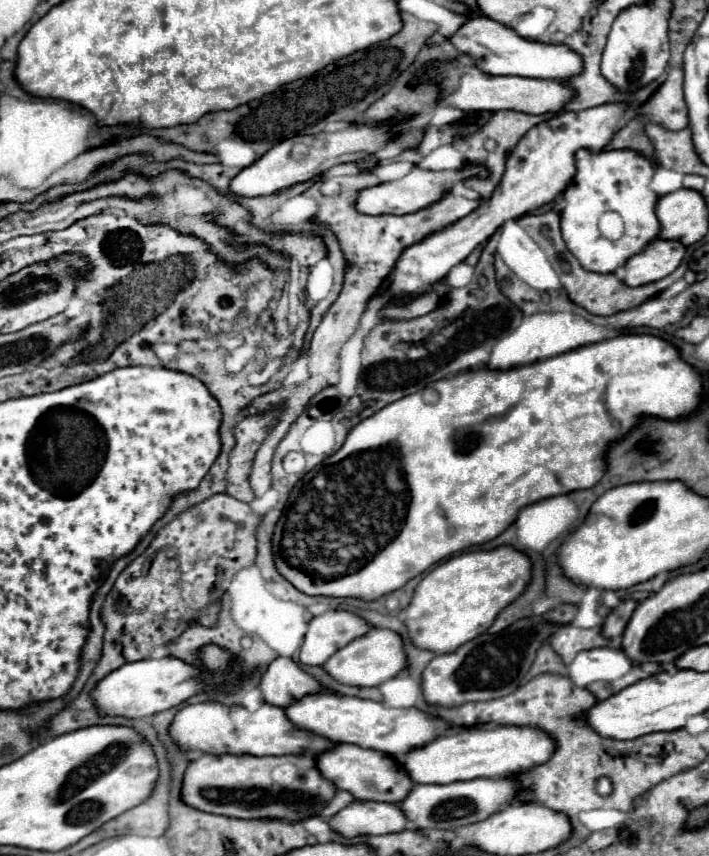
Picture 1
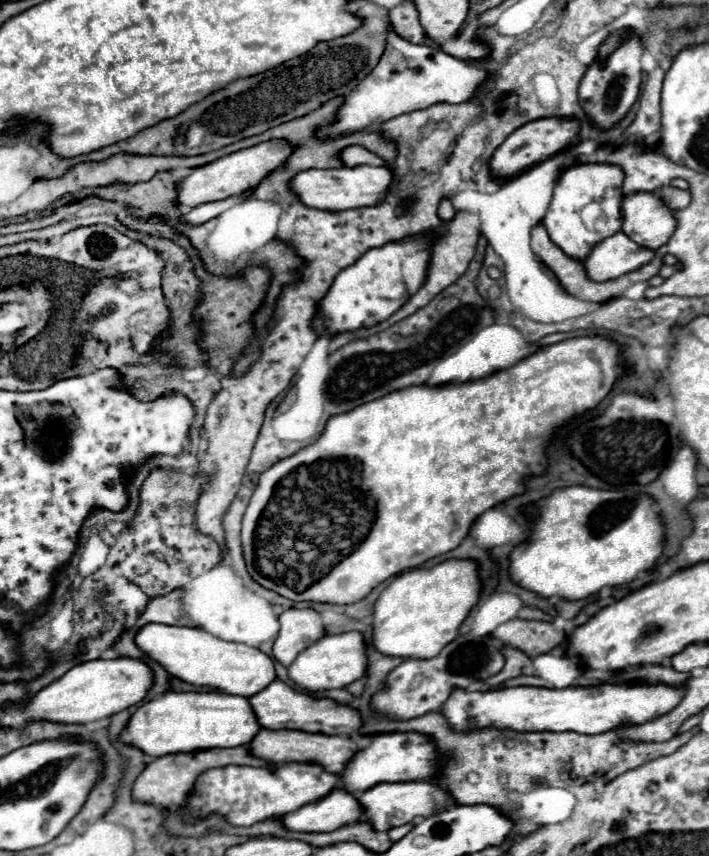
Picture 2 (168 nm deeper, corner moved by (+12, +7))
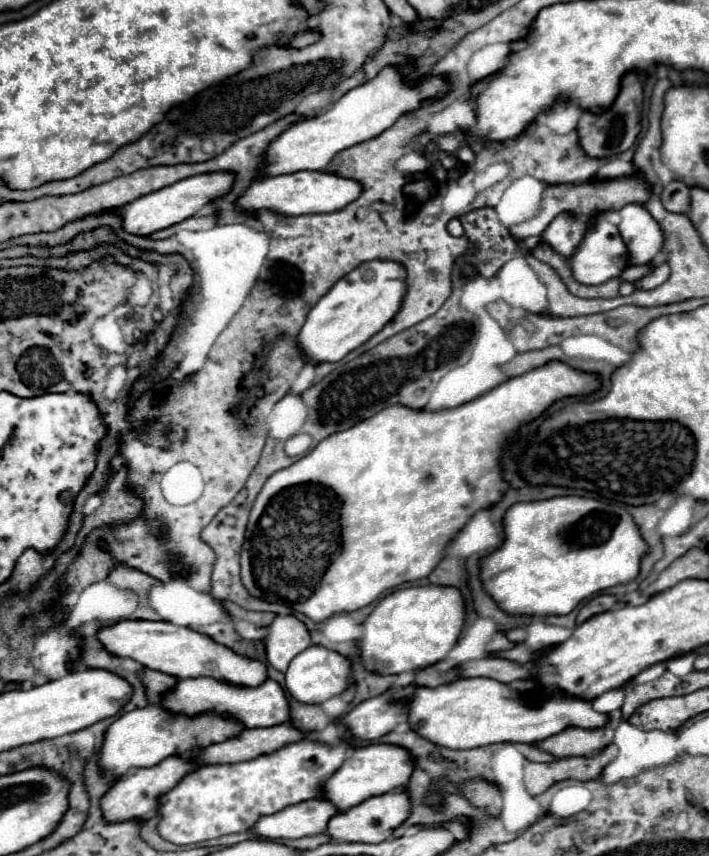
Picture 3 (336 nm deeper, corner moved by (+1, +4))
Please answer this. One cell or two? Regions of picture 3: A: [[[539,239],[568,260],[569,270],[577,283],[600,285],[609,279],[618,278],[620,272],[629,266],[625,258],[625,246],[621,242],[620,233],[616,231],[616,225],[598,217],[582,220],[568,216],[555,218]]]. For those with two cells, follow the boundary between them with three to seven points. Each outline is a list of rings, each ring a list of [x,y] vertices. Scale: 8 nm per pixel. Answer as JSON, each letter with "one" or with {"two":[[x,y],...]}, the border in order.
{"A":{"two":[[594,219],[584,230],[568,259]]}}

